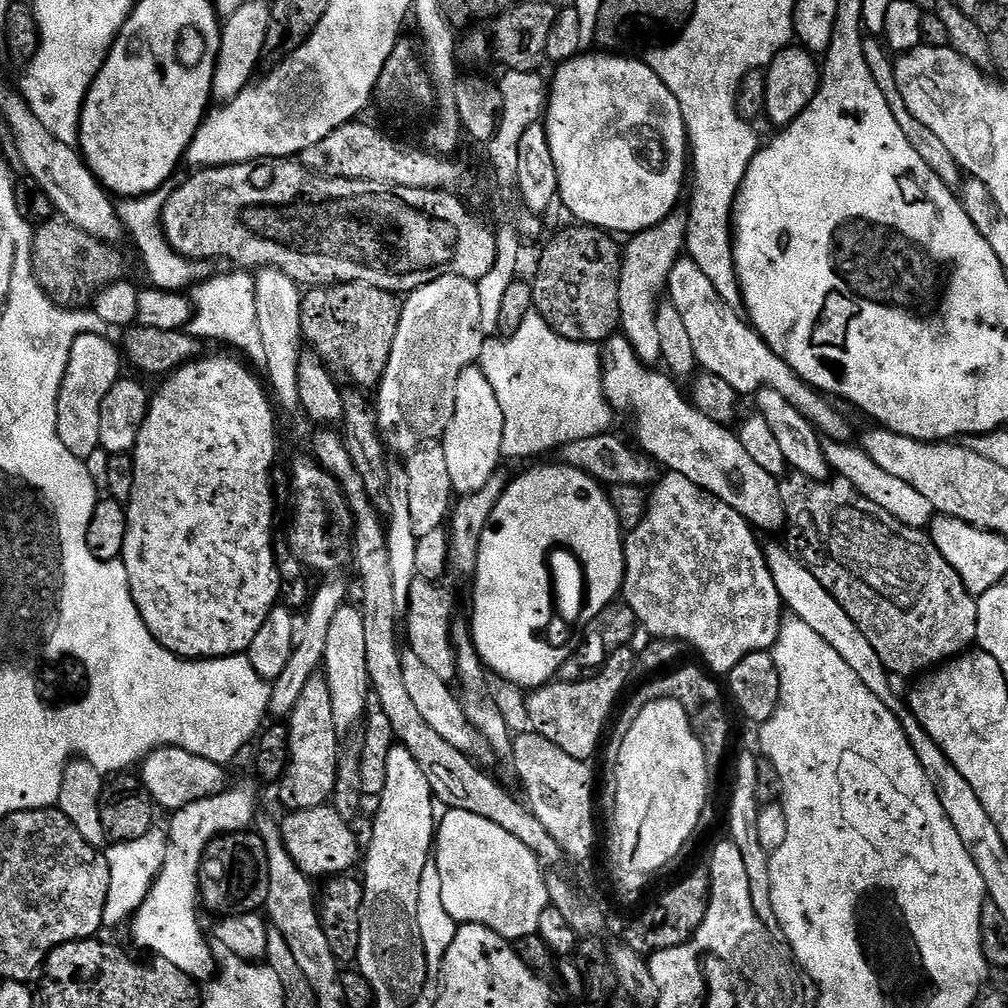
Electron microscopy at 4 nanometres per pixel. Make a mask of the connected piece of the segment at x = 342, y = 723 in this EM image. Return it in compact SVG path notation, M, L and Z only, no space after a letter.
M342 606L330 621L330 630L326 633L326 654L322 665L322 675L330 686L330 702L334 709L334 726L337 733L347 733L349 728L357 727L363 721L364 711L368 705L370 685L366 670L366 626L364 613L359 607Z

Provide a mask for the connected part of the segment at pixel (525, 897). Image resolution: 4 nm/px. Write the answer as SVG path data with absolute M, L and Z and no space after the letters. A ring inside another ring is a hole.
M447 809L439 819L434 863L441 879L442 904L458 924L484 925L509 942L535 935L539 915L550 906L547 877L535 853L494 822L464 810Z

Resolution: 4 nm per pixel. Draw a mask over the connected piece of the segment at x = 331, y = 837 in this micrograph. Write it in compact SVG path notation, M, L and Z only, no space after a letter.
M323 804L310 810L289 811L285 820L279 821L282 842L305 876L309 878L331 878L353 871L352 867L362 860L362 844L352 833L353 825L342 818L335 808Z

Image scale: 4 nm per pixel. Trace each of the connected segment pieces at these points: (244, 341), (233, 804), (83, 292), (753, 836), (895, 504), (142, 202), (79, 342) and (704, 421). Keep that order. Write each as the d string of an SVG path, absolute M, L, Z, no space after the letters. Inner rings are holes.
M231 270L225 276L212 276L205 284L190 292L192 318L186 325L189 336L201 341L225 340L244 352L259 353L262 338L258 334L258 306L256 281L247 271Z
M240 784L237 788L225 787L218 794L190 802L190 806L171 813L172 825L166 828L168 849L164 865L130 924L138 947L149 948L153 957L174 962L178 970L197 982L203 981L208 971L213 971L214 960L212 964L204 932L200 929L200 920L196 917L200 864L204 861L204 851L214 837L249 831L257 816L256 788L252 784Z
M63 218L50 219L33 231L32 269L44 293L61 308L83 309L88 295L125 275L124 256L116 246L86 235Z
M750 752L742 753L736 762L736 778L728 810L729 833L727 832L727 835L732 844L741 851L742 862L745 863L746 878L749 879L750 900L754 905L755 913L758 914L759 920L766 926L767 932L780 944L785 939L777 915L774 914L773 898L770 894L769 862L771 857L769 851L766 851L760 844L758 828L756 828L761 807L757 802L757 762L757 755Z
M848 442L824 444L824 457L829 469L839 479L854 485L863 496L870 498L870 502L874 502L874 506L882 506L882 510L886 510L886 514L894 514L894 518L898 518L898 522L911 528L927 529L934 519L932 504L926 502L926 498L922 498L922 494L918 494L918 490L914 490L914 486L902 482L902 478L894 478L894 474L886 474L886 470L882 470L882 466L877 466L865 454L863 447L851 448L850 445L851 443Z
M149 193L145 197L129 197L120 204L120 221L127 235L131 236L138 248L144 268L150 278L149 283L164 292L180 292L191 284L192 280L202 280L210 268L207 261L192 261L177 254L164 236L163 224L160 221L162 198L159 193Z
M82 334L74 342L70 350L70 360L66 366L66 374L62 378L60 393L56 399L58 406L58 438L62 438L62 446L70 450L79 460L85 461L96 448L100 447L100 435L98 425L102 419L102 398L110 394L110 386L114 386L116 381L121 379L120 364L122 365L122 352L119 347L111 344L104 334Z
M622 334L603 341L602 371L608 405L613 413L629 412L636 416L637 447L645 455L663 469L683 474L696 486L714 494L742 514L755 529L780 533L785 529L779 479L755 464L731 427L706 418L685 395L683 397L679 383L669 373L656 372L660 370L641 364ZM733 476L738 477L737 482Z

